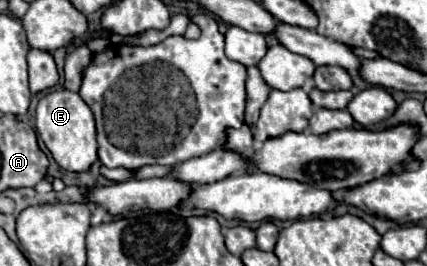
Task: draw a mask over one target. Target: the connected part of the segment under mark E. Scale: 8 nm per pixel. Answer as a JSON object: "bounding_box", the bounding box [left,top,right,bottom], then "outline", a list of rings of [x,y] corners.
{"bounding_box":[37,89,97,171],"outline":[[[59,89],[41,97],[37,105],[37,131],[57,165],[65,171],[87,171],[97,161],[93,113],[77,93]]]}

